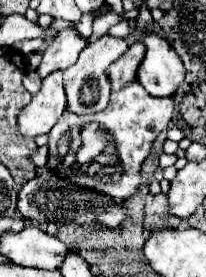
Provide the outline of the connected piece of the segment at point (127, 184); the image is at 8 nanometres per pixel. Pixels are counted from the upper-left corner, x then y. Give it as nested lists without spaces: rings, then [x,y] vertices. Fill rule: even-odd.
[[[132,81],[124,89],[112,93],[110,103],[118,103],[118,111],[116,111],[116,107],[106,107],[100,113],[84,115],[84,117],[78,117],[76,113],[72,113],[68,109],[62,113],[60,121],[48,133],[50,135],[50,141],[48,141],[48,149],[50,149],[48,167],[56,169],[58,173],[62,173],[66,177],[70,177],[70,181],[76,183],[76,185],[80,185],[80,187],[94,189],[94,191],[110,195],[114,199],[128,199],[128,197],[132,197],[138,191],[138,185],[140,185],[140,167],[142,167],[144,159],[150,155],[154,139],[158,137],[158,133],[162,133],[168,127],[168,123],[172,119],[174,101],[170,97],[164,97],[164,99],[152,97],[152,95],[148,95],[148,91],[144,91],[144,87],[138,81]],[[92,121],[96,121],[102,129],[106,129],[116,139],[116,147],[118,147],[118,155],[120,155],[120,165],[122,165],[122,169],[120,169],[122,175],[116,175],[118,177],[116,181],[112,181],[112,179],[98,179],[98,175],[88,175],[88,173],[78,171],[78,169],[62,169],[62,165],[60,165],[60,159],[58,159],[58,141],[60,141],[60,137],[64,133],[68,133],[68,131],[72,131],[76,127],[82,127],[84,123],[92,123]]]

